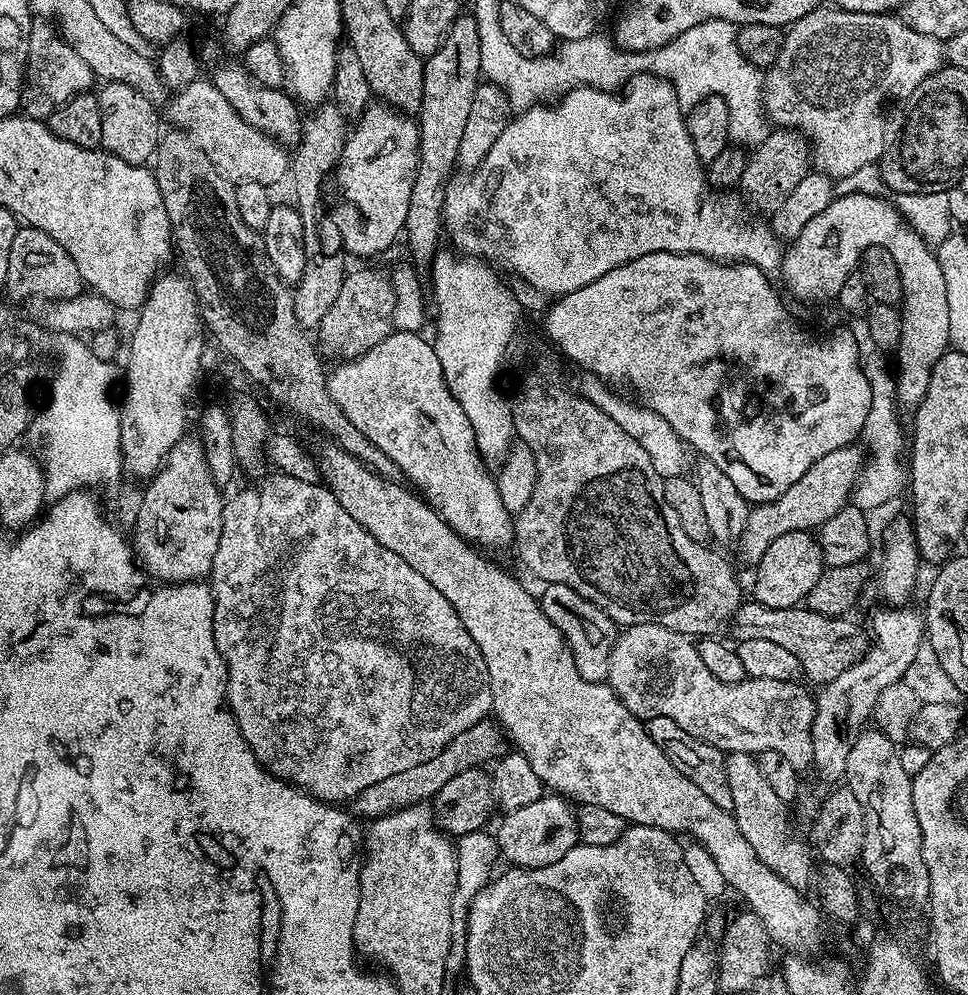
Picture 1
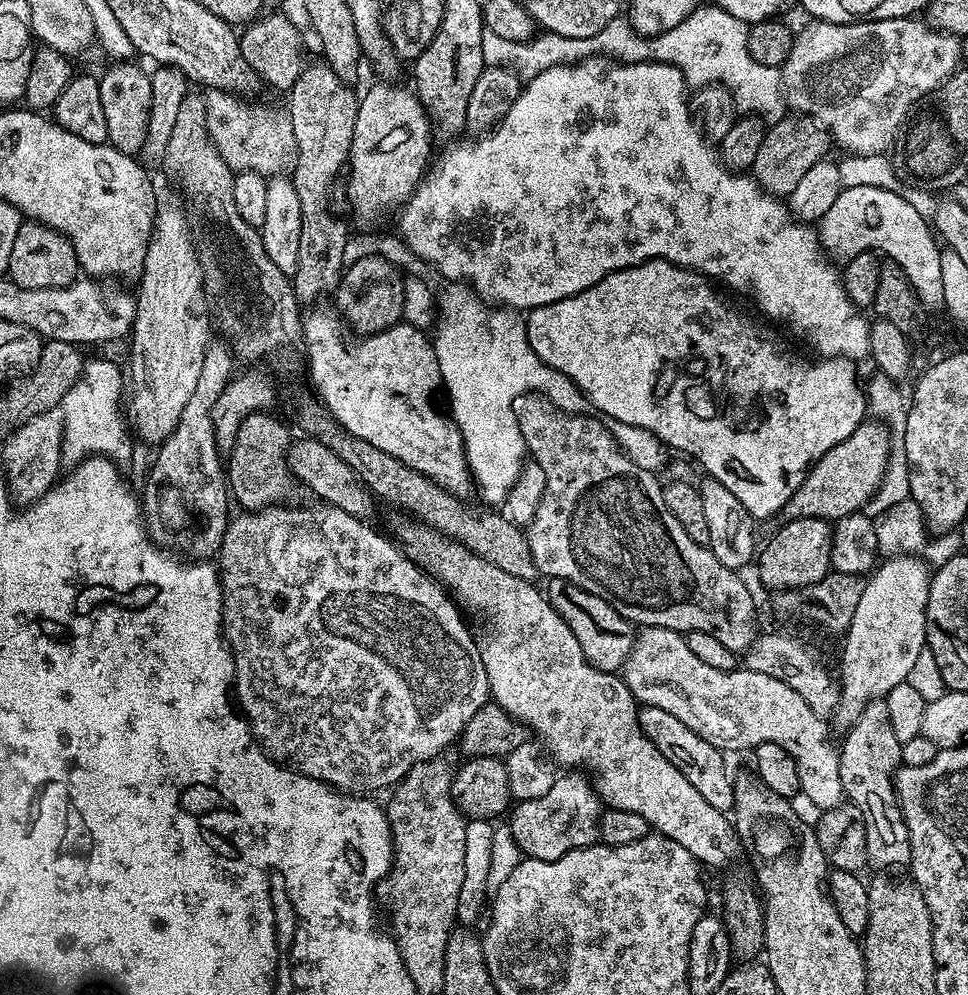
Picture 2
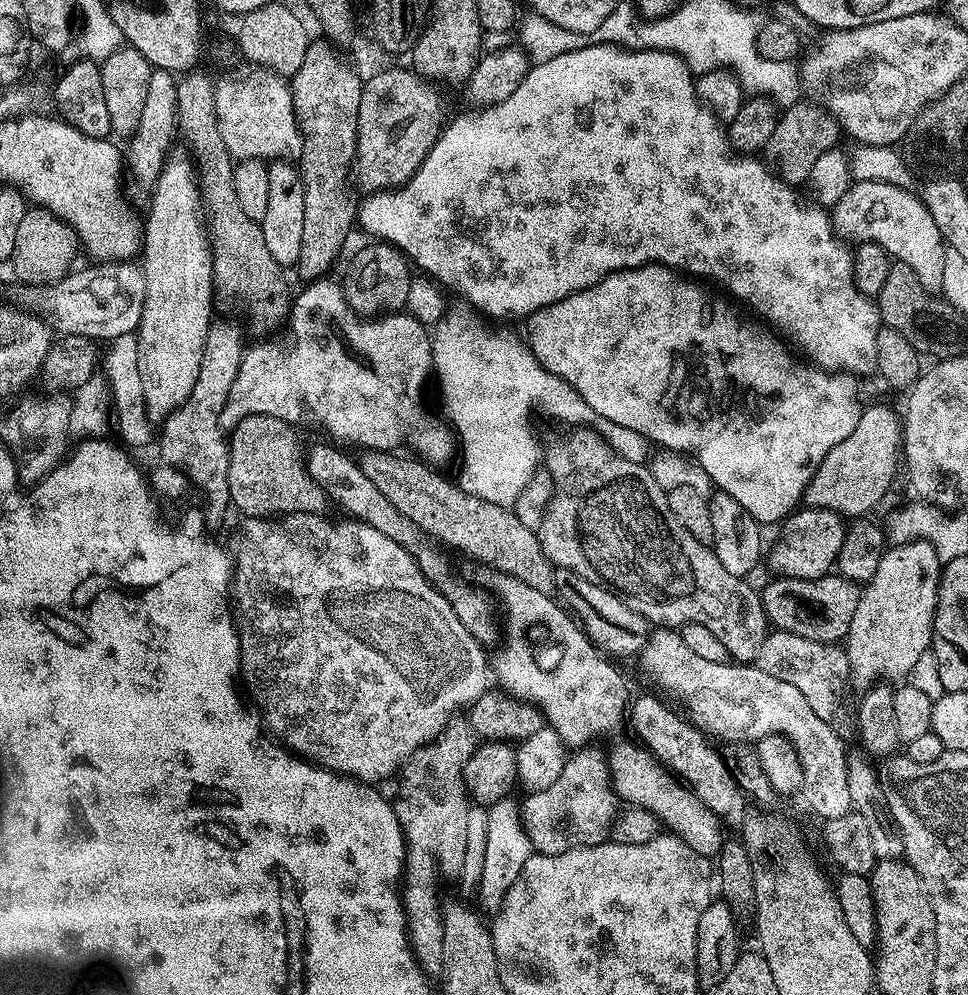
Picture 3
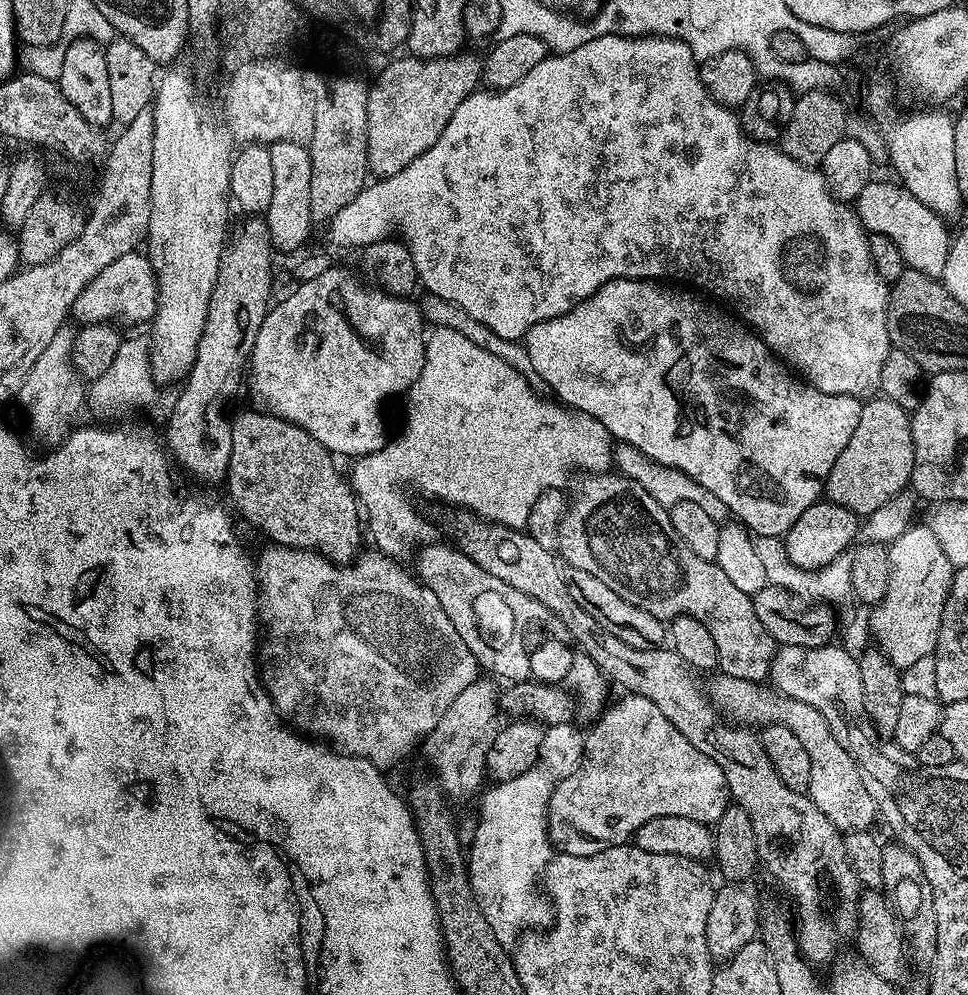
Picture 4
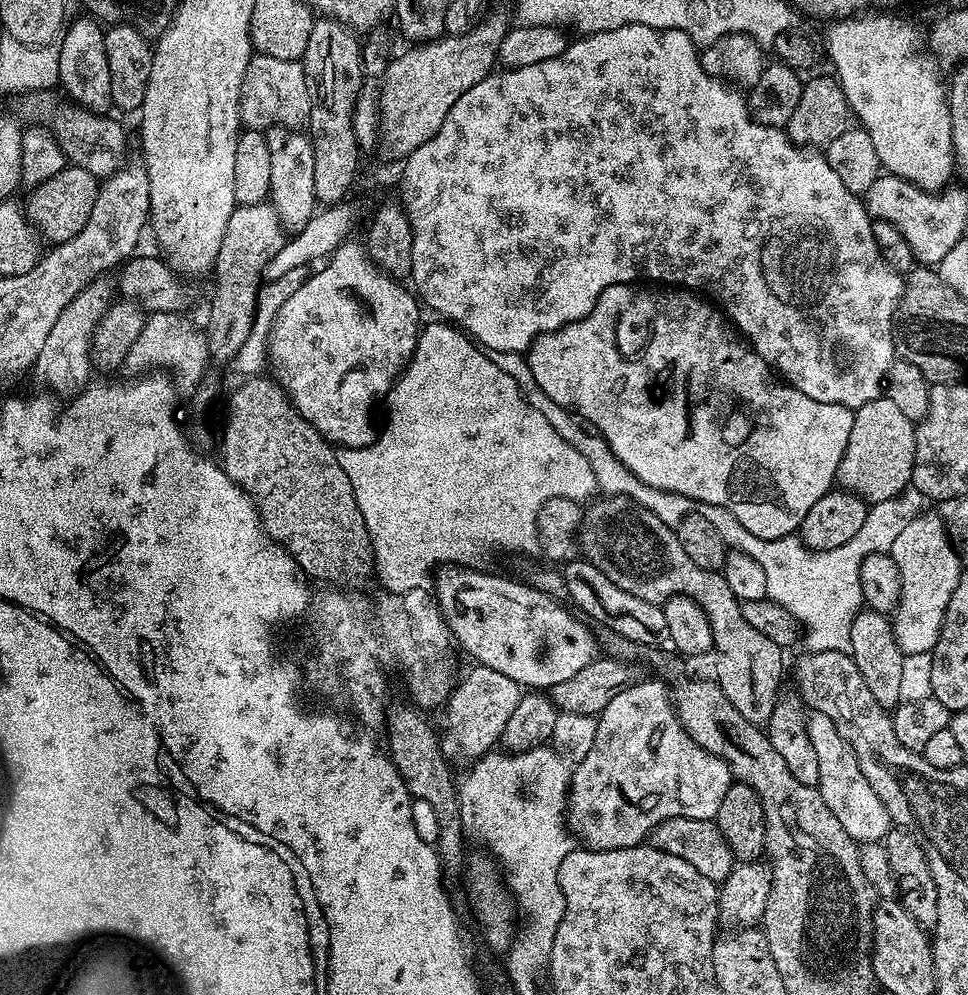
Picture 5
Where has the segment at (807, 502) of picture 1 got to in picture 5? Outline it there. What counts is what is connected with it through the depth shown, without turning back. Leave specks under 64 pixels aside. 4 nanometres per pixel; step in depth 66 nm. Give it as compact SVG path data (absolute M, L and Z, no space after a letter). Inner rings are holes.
M887 398L866 402L866 406L855 409L855 413L854 426L850 426L850 442L846 442L842 462L838 462L836 484L843 491L855 492L869 505L873 505L894 498L905 487L911 485L916 453L916 424L910 418L906 418L906 414L902 414L902 410L898 410L898 406L894 406L894 402Z

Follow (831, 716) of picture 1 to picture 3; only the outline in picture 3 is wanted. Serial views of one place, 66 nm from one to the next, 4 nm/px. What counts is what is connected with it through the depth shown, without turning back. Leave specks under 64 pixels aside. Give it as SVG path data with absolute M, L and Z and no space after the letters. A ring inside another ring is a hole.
M928 540L897 544L885 551L884 557L878 562L877 573L860 593L860 601L854 610L854 618L850 621L850 630L846 637L848 661L852 667L852 675L857 681L871 681L873 678L883 678L888 682L899 681L907 677L914 667L914 662L931 649L941 567L940 554Z

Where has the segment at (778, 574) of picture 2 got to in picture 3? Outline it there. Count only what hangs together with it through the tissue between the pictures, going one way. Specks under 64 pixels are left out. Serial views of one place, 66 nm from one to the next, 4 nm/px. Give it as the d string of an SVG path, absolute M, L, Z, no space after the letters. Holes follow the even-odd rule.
M797 507L796 511L779 525L780 537L772 544L772 553L766 560L772 563L773 573L789 580L816 580L833 571L842 550L846 531L845 517L825 508Z

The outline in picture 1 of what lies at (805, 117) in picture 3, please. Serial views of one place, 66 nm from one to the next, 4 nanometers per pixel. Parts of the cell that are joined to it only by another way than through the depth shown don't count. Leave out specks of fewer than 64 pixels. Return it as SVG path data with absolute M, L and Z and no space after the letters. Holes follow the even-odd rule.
M776 128L769 131L766 142L756 145L747 153L746 170L742 170L742 178L738 185L738 192L749 205L756 204L756 208L765 214L777 212L790 198L794 186L806 178L810 170L810 145L803 132L791 128Z

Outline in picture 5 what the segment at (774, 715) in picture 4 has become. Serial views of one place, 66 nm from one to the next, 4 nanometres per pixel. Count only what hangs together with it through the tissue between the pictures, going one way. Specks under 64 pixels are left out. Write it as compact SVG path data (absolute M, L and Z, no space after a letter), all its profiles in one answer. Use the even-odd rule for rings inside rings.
M821 712L809 715L808 733L814 742L814 754L818 757L820 793L826 806L830 806L834 818L842 822L842 830L846 830L846 834L850 834L850 838L860 844L883 841L894 825L882 798L878 798L878 794L874 794L874 786L866 782L866 774L862 774L862 766L858 766L854 750L844 741L842 734L838 734L834 722Z

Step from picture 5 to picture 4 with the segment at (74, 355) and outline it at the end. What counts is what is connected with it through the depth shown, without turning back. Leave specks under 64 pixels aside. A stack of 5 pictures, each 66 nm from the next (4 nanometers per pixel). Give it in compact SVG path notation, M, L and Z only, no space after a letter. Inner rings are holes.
M62 326L50 338L46 350L30 366L30 374L26 374L26 382L22 382L18 403L28 419L28 428L41 440L44 446L63 444L67 438L72 419L76 411L86 404L86 381L72 361L75 331L68 326ZM69 423L69 424L68 424Z

